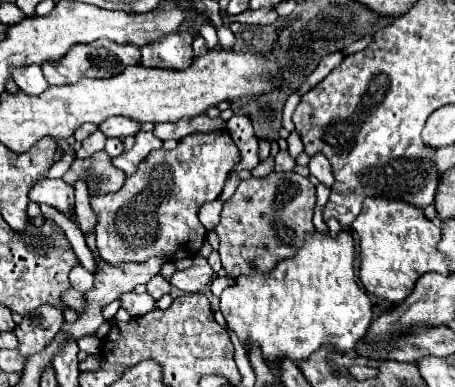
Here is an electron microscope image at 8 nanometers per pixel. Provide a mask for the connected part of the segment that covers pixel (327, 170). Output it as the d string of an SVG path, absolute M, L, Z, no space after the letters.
M315 153L309 161L309 171L311 175L315 175L321 183L325 183L327 187L333 185L333 171L331 171L331 165L327 161L327 157L323 153Z

